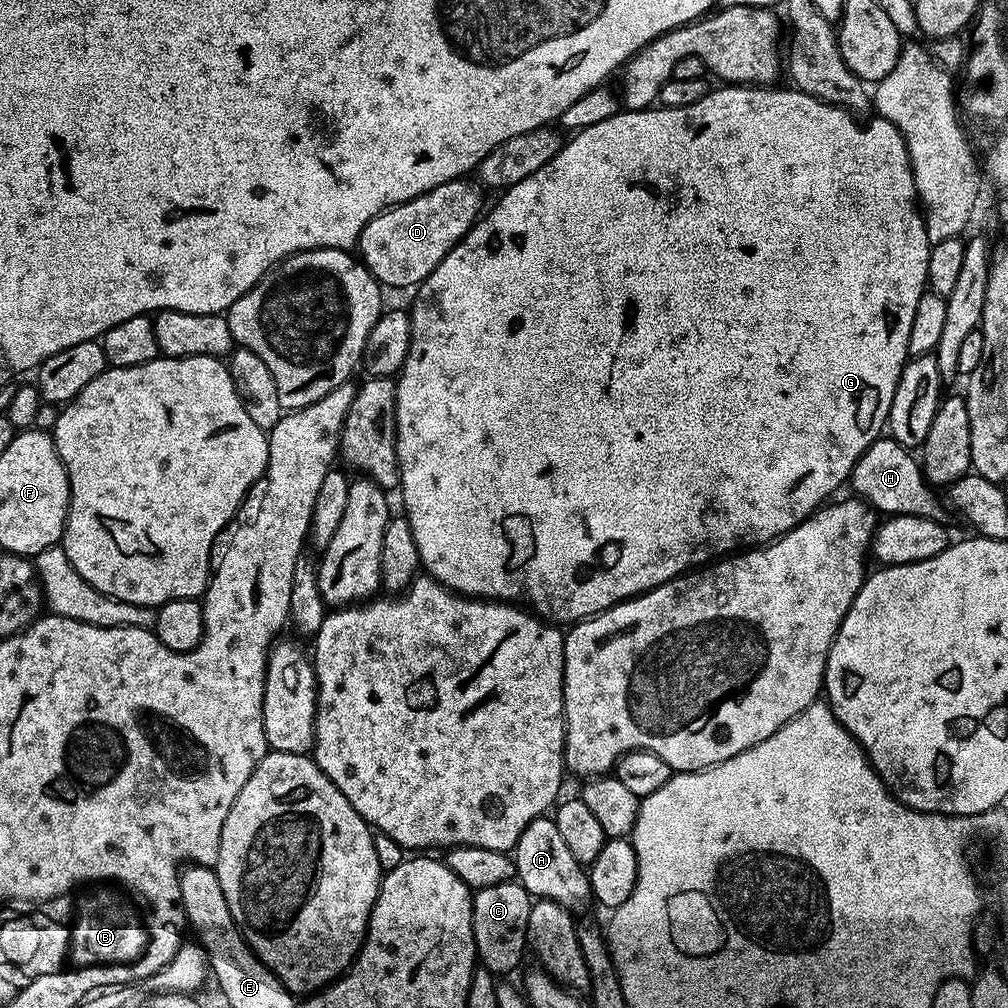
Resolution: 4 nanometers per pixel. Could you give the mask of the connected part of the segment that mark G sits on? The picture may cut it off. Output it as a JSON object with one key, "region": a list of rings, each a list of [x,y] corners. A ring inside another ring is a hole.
{"region":[[[794,86],[716,87],[694,102],[694,106],[653,106],[637,112],[620,110],[605,121],[581,128],[571,137],[573,140],[565,142],[562,150],[558,150],[558,154],[542,166],[542,170],[534,170],[534,174],[522,178],[522,182],[503,189],[499,193],[500,201],[481,215],[471,230],[453,246],[450,254],[446,254],[446,258],[442,258],[438,267],[415,289],[416,297],[410,307],[410,350],[396,380],[396,464],[400,468],[398,493],[404,499],[403,515],[408,517],[410,530],[414,530],[421,569],[449,592],[497,602],[519,602],[535,615],[551,618],[560,626],[586,620],[623,600],[654,590],[675,576],[699,569],[713,558],[770,544],[779,536],[785,536],[821,507],[831,497],[828,496],[831,492],[839,490],[840,483],[851,477],[852,467],[861,454],[875,440],[881,439],[888,422],[890,402],[894,402],[898,378],[909,359],[908,343],[910,326],[914,326],[914,310],[918,310],[918,302],[924,296],[928,283],[930,245],[924,214],[916,199],[906,142],[888,120],[871,118],[860,125],[856,121],[859,119],[848,109],[822,102],[817,96],[800,92]]]}

